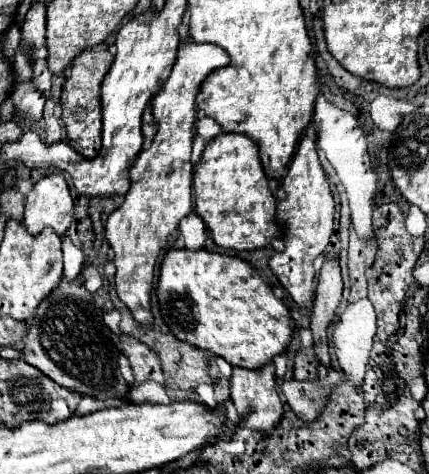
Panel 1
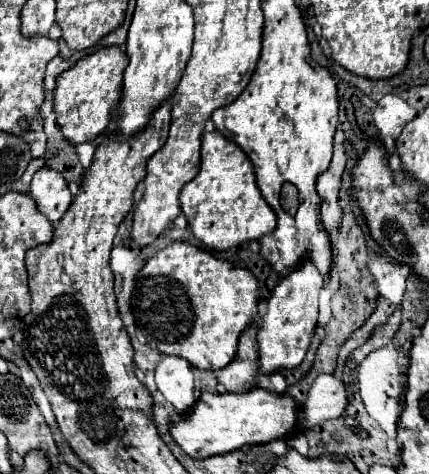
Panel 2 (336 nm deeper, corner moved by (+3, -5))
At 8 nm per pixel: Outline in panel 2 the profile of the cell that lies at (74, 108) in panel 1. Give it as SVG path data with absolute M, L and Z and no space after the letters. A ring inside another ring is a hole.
M104 47L82 57L76 65L58 75L54 89L54 113L60 131L70 143L96 141L104 127L108 127L122 97L122 73L126 65L128 57L122 47Z

